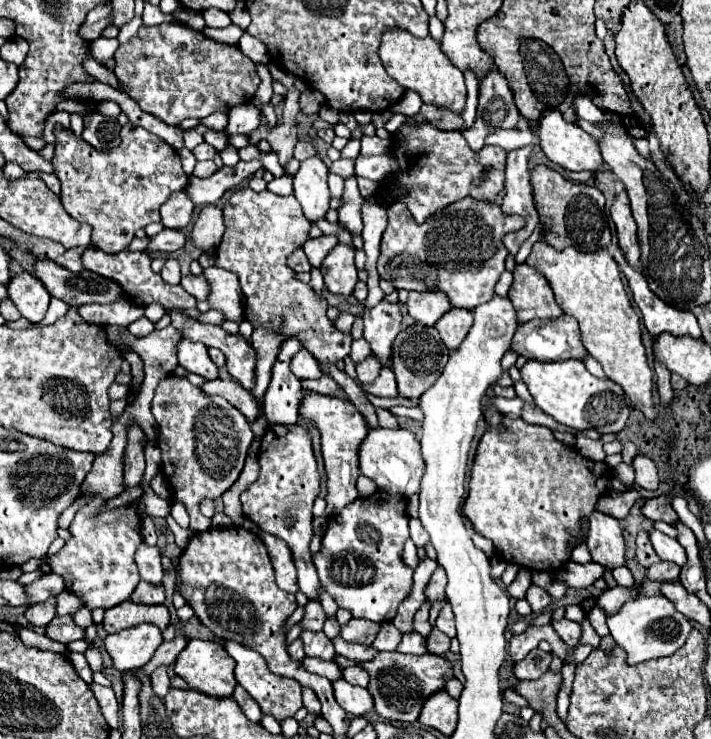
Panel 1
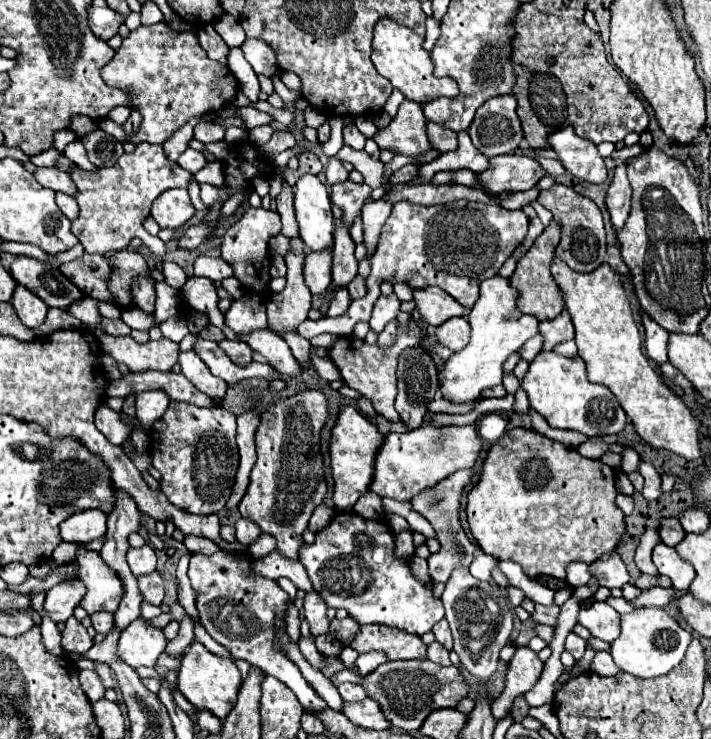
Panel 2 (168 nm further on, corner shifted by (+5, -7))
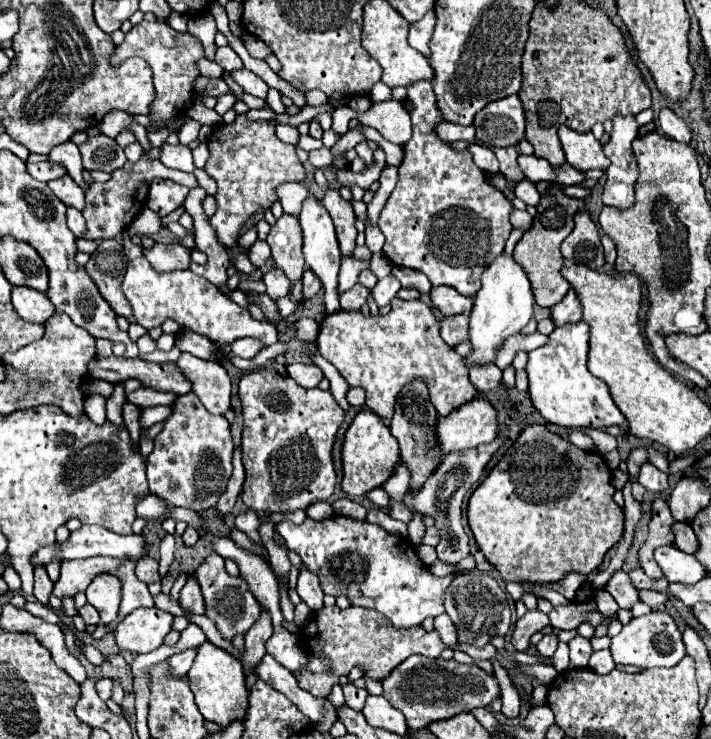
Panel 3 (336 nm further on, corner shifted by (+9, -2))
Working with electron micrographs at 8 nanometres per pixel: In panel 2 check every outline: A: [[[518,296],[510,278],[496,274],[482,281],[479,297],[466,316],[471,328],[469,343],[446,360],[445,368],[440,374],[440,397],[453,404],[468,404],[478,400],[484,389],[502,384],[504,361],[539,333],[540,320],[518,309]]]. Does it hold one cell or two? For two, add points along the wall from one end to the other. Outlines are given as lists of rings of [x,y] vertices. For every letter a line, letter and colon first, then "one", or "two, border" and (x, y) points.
A: one

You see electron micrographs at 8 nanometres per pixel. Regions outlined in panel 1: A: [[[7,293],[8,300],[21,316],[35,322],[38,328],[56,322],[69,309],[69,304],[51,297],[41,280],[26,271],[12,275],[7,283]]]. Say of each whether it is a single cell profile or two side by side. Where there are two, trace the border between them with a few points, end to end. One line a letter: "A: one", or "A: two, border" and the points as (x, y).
A: two, border (52, 297), (48, 301), (48, 307), (43, 318), (36, 323)

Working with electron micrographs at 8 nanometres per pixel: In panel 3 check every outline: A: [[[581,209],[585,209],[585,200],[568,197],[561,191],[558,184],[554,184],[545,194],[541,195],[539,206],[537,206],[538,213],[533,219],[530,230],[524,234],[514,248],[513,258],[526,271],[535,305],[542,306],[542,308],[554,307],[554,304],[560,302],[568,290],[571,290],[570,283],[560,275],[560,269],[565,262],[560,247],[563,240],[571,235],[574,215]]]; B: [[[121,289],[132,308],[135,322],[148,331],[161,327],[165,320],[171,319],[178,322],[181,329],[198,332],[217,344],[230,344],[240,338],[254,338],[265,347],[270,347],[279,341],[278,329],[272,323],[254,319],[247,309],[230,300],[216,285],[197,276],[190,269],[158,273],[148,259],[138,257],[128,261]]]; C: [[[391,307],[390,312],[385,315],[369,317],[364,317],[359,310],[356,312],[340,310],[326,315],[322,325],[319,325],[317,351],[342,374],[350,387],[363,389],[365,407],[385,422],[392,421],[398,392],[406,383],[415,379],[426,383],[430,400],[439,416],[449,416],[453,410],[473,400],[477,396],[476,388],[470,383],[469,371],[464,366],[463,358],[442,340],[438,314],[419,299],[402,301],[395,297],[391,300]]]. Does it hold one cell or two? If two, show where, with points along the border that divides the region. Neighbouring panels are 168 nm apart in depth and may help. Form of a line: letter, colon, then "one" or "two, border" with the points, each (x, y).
A: one
B: one
C: one

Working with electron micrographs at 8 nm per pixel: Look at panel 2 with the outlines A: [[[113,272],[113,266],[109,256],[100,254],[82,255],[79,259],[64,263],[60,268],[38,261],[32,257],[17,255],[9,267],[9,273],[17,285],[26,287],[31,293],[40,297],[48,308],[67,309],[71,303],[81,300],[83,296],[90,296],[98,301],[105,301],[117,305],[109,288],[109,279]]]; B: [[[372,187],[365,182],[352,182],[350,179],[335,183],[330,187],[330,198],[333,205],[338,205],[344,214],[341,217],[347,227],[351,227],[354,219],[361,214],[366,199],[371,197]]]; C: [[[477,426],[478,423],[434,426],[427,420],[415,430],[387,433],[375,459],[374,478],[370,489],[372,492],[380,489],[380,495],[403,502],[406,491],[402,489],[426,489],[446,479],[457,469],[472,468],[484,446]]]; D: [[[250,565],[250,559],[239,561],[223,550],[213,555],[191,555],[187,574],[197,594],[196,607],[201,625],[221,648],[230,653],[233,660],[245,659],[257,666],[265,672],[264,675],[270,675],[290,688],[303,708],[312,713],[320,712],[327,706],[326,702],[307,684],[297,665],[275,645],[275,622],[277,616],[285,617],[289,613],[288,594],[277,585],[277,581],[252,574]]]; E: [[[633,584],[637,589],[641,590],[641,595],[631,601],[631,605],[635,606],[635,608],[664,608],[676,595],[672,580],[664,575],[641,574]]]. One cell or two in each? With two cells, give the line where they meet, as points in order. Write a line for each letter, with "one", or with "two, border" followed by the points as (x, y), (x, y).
A: two, border (60, 268), (59, 270), (84, 294)
B: one
C: one
D: one
E: two, border (672, 587), (653, 586), (641, 590)

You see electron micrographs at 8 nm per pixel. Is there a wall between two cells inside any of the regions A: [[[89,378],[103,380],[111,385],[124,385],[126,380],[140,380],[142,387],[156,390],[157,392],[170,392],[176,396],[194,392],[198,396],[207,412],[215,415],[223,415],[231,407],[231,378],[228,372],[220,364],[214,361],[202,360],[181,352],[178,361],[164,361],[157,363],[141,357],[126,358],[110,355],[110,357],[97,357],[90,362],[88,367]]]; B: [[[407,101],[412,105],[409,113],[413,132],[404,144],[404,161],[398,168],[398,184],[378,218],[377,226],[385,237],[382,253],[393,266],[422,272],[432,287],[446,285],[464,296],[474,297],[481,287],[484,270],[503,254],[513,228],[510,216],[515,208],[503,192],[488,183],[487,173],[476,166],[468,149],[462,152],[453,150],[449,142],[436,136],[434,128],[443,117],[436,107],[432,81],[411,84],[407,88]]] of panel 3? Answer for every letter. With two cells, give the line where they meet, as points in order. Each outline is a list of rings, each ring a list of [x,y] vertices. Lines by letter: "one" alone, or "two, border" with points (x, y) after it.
A: two, border (177, 362), (177, 366), (182, 374), (190, 382), (192, 390)
B: one

